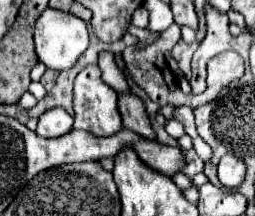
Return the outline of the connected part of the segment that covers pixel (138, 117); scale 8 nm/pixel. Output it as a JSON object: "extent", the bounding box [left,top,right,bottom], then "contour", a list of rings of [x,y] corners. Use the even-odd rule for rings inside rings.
{"extent":[117,91,155,139],"contour":[[[121,91],[117,103],[119,103],[119,113],[123,117],[123,125],[127,129],[131,129],[147,139],[155,137],[147,111],[145,111],[145,103],[137,95],[133,95],[131,91]]]}

